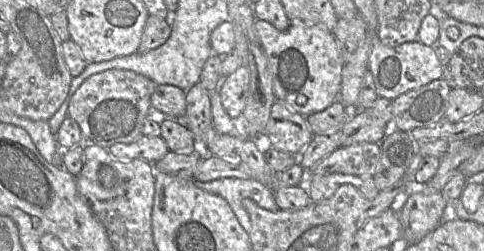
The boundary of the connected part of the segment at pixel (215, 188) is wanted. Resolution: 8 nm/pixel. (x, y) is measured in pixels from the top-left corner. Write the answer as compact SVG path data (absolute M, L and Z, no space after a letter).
M227 177L208 182L193 178L192 181L199 189L223 197L248 233L251 231L251 219L243 203L246 198L256 202L261 208L270 211L280 210L275 201L274 191L254 178Z

